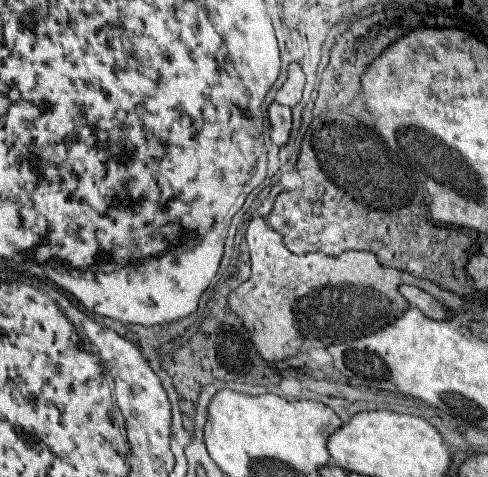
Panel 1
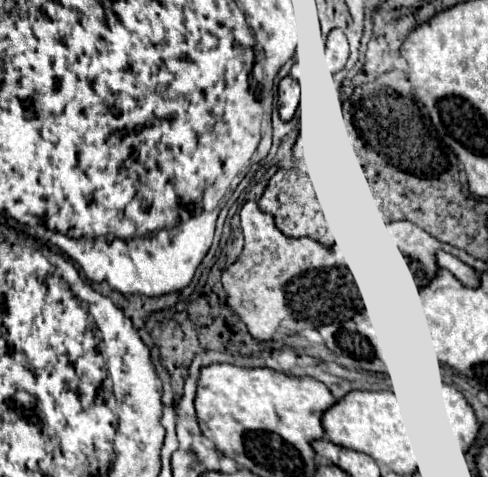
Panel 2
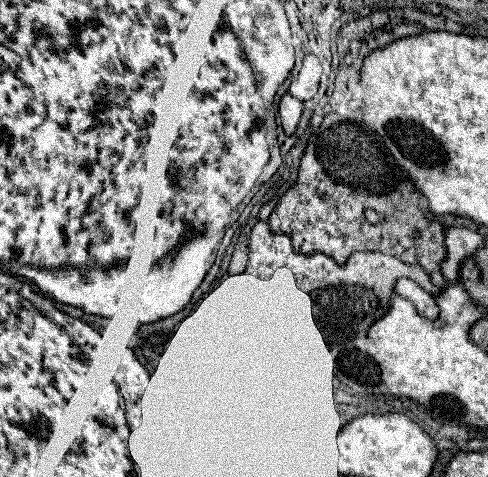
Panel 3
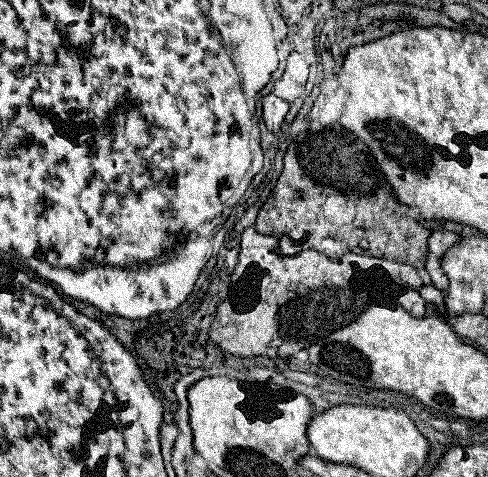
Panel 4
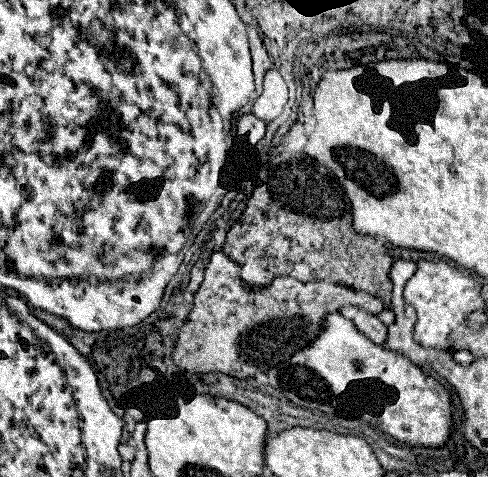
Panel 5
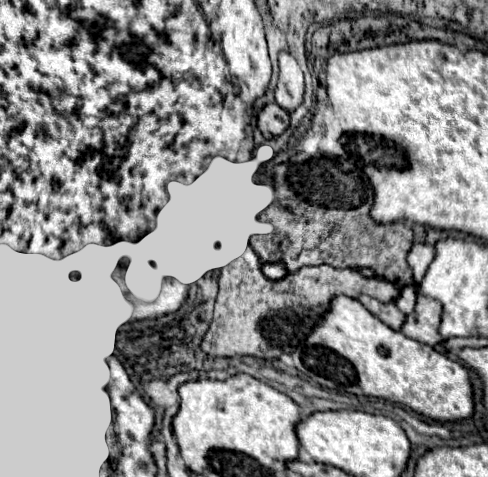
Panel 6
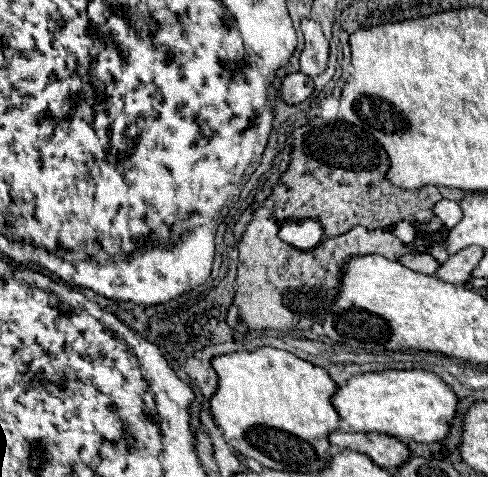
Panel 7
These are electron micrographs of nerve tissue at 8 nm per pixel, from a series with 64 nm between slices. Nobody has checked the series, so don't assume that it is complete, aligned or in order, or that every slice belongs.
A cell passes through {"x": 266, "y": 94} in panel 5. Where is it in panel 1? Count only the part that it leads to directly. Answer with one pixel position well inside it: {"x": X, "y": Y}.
{"x": 292, "y": 91}

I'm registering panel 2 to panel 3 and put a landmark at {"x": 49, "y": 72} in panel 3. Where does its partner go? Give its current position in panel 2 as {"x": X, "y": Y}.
{"x": 79, "y": 50}

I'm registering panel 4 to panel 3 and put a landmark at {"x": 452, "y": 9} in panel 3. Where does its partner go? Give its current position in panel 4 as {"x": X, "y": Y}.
{"x": 442, "y": 4}

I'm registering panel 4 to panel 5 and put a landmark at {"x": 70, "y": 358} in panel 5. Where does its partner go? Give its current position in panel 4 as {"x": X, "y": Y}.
{"x": 104, "y": 344}

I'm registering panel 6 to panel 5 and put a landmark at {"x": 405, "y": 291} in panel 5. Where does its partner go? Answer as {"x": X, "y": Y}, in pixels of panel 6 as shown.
{"x": 430, "y": 278}

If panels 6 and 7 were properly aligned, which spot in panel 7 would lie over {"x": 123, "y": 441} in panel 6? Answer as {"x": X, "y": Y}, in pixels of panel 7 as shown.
{"x": 166, "y": 420}

